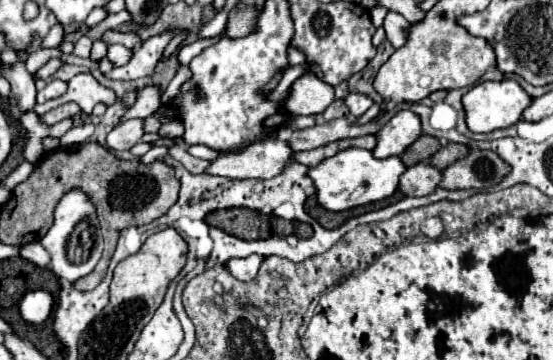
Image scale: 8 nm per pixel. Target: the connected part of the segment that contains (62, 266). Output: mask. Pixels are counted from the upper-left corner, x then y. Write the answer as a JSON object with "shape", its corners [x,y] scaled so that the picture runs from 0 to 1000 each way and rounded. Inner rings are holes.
{"shape":[[[136,519],[110,547],[110,558],[96,586],[96,625],[74,664],[74,681],[92,708],[92,753],[107,775],[121,775],[132,786],[172,747],[186,703],[186,658],[175,608],[175,581],[154,531]],[[114,675],[118,675],[118,708],[114,708]]]}

